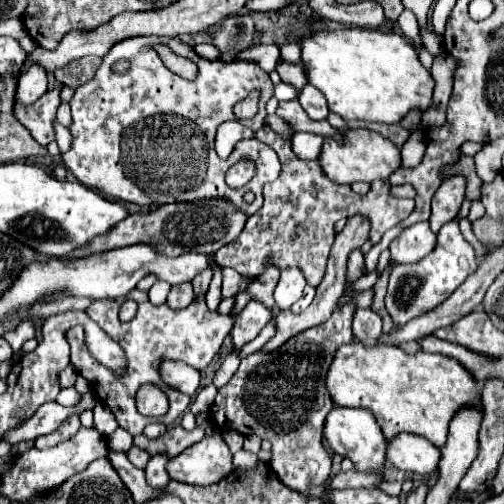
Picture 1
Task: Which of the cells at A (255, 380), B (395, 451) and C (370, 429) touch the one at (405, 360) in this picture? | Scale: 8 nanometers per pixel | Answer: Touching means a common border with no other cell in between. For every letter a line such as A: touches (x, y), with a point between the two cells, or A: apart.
A: touches (327, 371)
B: touches (416, 435)
C: touches (368, 411)

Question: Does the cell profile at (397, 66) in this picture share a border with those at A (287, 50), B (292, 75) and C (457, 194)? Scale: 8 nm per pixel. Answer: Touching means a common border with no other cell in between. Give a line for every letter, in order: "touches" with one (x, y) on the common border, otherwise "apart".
A: touches (300, 49)
B: touches (304, 70)
C: apart

